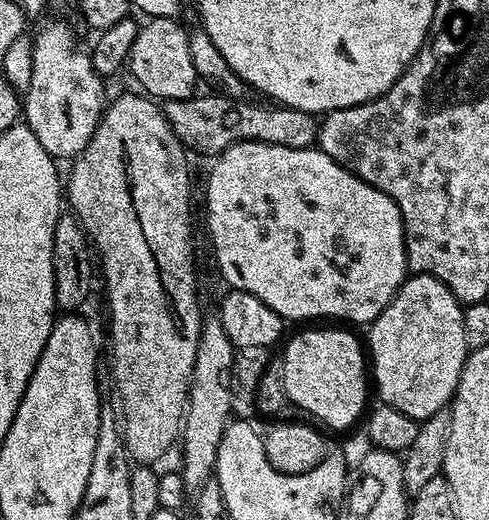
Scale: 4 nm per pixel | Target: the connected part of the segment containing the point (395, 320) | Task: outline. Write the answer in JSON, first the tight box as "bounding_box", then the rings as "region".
{"bounding_box":[368,274,468,422],"region":[[[414,274],[402,281],[402,285],[398,287],[398,292],[392,298],[390,305],[375,318],[368,328],[368,331],[370,331],[370,348],[368,344],[368,356],[372,361],[372,380],[373,383],[374,380],[378,383],[378,392],[382,395],[382,397],[380,397],[381,403],[390,404],[396,410],[408,414],[408,418],[421,422],[427,420],[432,414],[443,411],[443,409],[453,401],[454,391],[458,388],[462,367],[465,366],[468,355],[466,335],[464,334],[464,318],[462,317],[463,311],[463,305],[459,304],[456,297],[452,294],[452,290],[448,290],[448,286],[444,286],[444,282],[440,282],[434,276],[419,276]]]}

